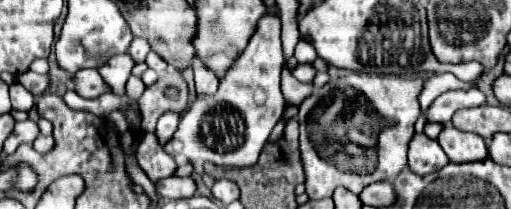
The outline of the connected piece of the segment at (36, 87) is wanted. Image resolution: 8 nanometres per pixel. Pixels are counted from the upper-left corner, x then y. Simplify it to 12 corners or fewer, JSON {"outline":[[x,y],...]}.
{"outline":[[34,71],[18,75],[16,81],[24,85],[34,97],[52,85],[48,73]]}

